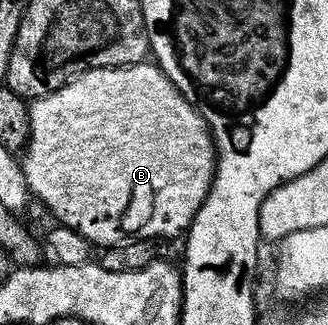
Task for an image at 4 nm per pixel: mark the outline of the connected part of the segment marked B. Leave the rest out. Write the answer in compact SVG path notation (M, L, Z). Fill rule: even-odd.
M149 61L138 63L137 66L115 66L113 68L107 68L105 70L86 70L83 74L78 75L77 78L71 78L70 81L65 82L63 86L56 92L46 94L43 98L33 99L29 103L30 108L30 139L26 142L26 149L21 155L20 161L22 164L22 174L26 177L26 189L31 195L34 194L55 214L57 221L61 225L67 226L67 228L75 230L80 236L86 238L88 243L93 244L98 248L105 248L108 246L118 246L124 241L133 240L135 238L149 238L151 240L161 239L161 234L164 237L170 238L173 234L181 235L183 232L190 229L190 221L196 216L196 212L200 208L200 204L206 198L206 193L210 191L210 185L214 179L214 164L216 161L216 155L214 152L214 139L210 137L210 129L206 126L206 121L198 115L197 110L194 109L194 104L178 91L176 87L168 80L166 73L163 70L158 69L157 65L151 64Z

